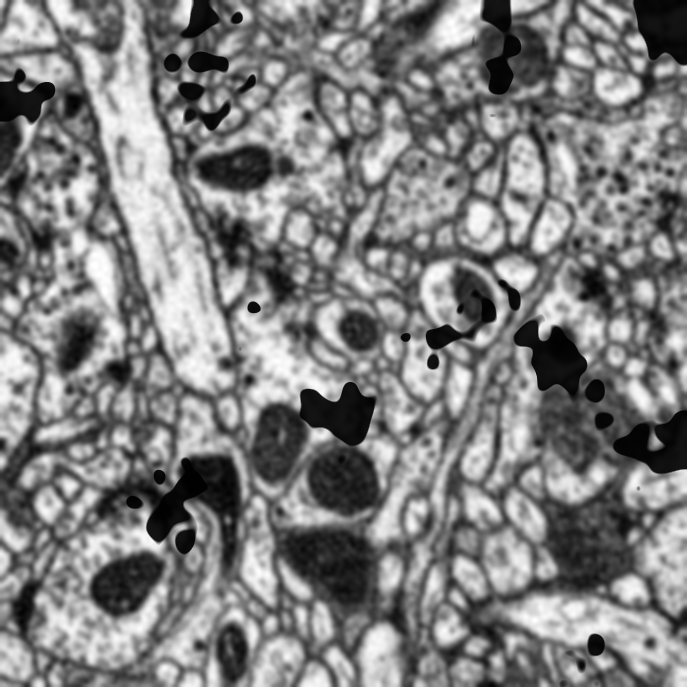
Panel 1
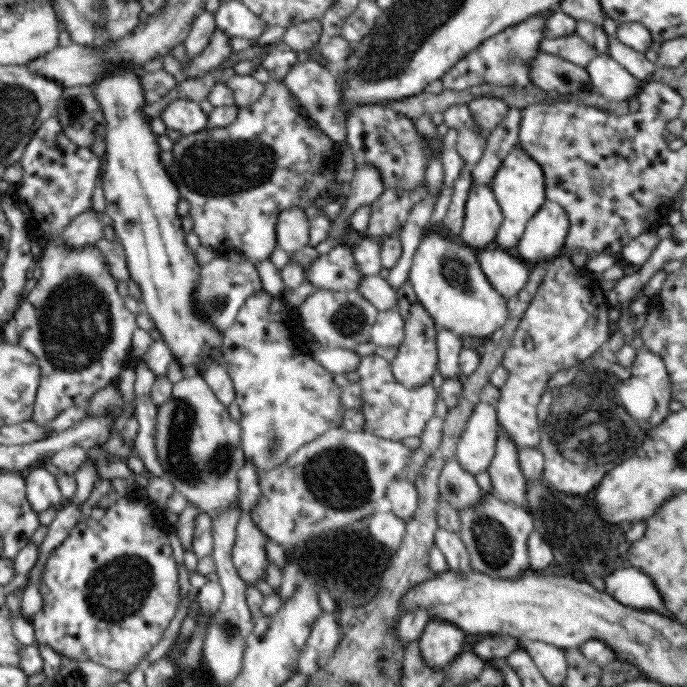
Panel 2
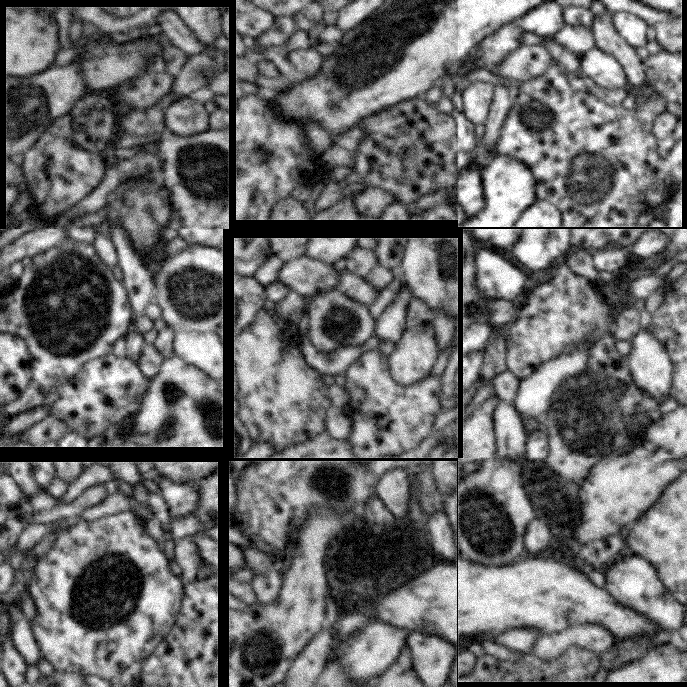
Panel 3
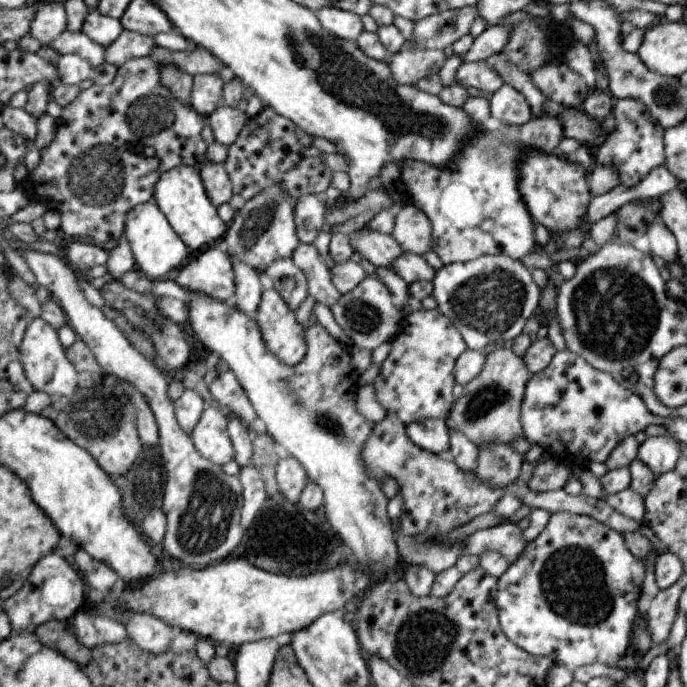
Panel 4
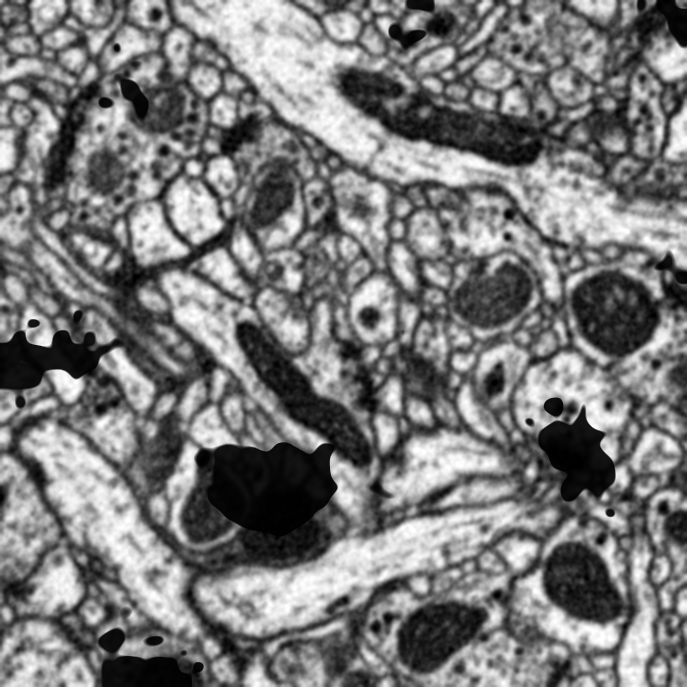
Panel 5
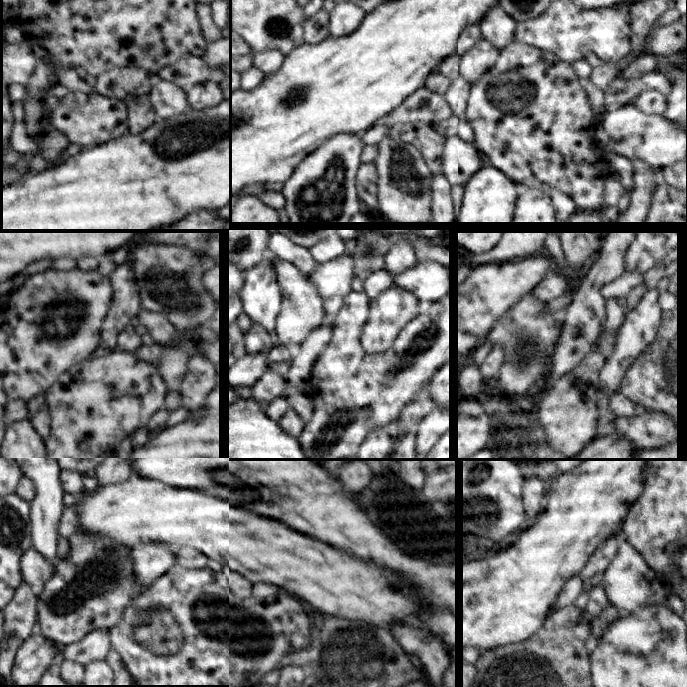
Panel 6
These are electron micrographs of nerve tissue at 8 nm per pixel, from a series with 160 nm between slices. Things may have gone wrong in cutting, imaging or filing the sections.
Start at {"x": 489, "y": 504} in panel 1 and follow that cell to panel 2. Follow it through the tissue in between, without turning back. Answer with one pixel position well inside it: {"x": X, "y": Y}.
{"x": 460, "y": 489}

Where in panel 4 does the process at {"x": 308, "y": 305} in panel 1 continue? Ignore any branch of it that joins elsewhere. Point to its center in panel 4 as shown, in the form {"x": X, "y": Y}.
{"x": 414, "y": 383}

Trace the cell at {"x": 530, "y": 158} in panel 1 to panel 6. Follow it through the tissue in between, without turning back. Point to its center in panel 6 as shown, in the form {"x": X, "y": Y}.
{"x": 490, "y": 197}

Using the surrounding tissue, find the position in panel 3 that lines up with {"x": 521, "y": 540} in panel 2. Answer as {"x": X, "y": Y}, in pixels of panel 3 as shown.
{"x": 521, "y": 535}

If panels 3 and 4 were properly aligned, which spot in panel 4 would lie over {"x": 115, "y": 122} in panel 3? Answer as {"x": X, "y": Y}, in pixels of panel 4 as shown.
{"x": 577, "y": 115}

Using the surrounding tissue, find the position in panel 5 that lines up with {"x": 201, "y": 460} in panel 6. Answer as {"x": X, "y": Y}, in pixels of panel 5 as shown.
{"x": 484, "y": 462}

